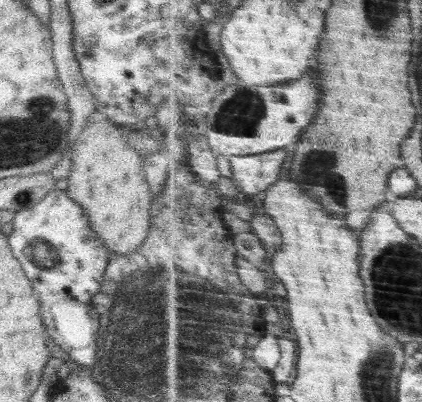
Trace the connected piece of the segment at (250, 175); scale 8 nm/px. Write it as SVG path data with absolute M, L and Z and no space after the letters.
M281 148L269 153L233 156L229 160L234 179L247 194L256 196L280 180L281 171L288 167L287 157L289 151Z

